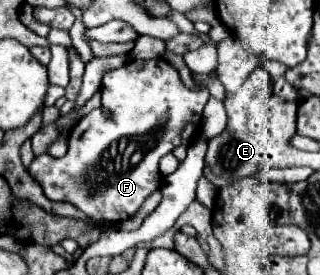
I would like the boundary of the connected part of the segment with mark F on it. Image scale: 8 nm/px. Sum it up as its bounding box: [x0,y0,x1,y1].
[29,59,209,223]

